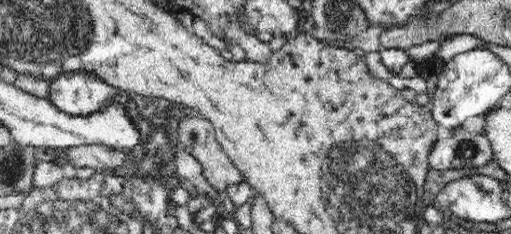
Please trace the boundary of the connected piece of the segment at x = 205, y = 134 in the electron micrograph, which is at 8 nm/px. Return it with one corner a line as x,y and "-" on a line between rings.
187,117
177,126
179,143
200,164
203,176
215,190
223,193
229,185
245,182
245,178
217,141
214,125
207,119

